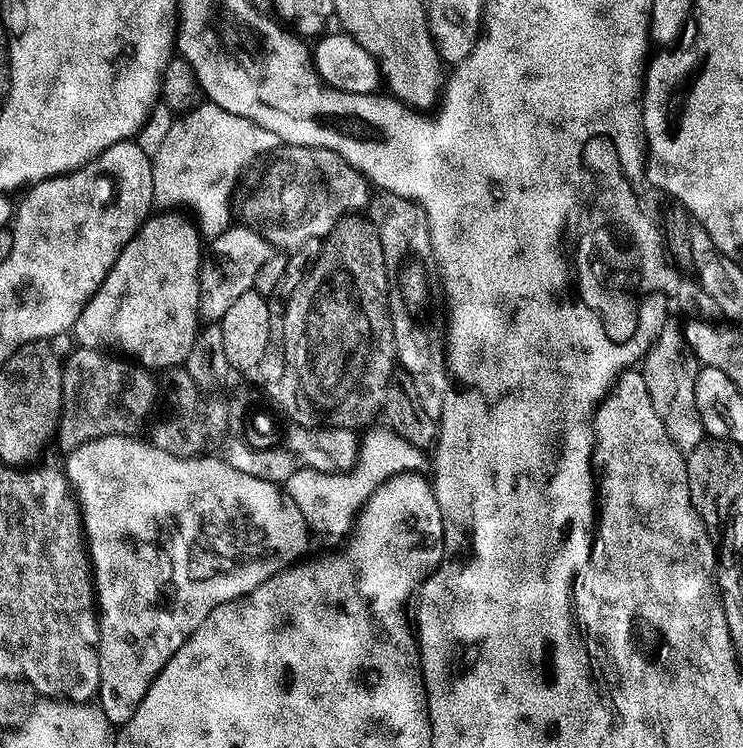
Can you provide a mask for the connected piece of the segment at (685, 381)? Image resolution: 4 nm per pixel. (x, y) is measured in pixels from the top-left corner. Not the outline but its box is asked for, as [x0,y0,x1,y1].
[642,335,706,454]

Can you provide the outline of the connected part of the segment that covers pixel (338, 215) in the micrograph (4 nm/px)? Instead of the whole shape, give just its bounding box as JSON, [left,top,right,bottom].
[243,146,370,250]

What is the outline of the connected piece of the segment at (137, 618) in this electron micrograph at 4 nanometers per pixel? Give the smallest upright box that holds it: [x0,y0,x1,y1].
[66,436,310,726]

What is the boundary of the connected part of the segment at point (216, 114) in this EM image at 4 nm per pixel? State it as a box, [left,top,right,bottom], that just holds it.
[152,103,277,238]

